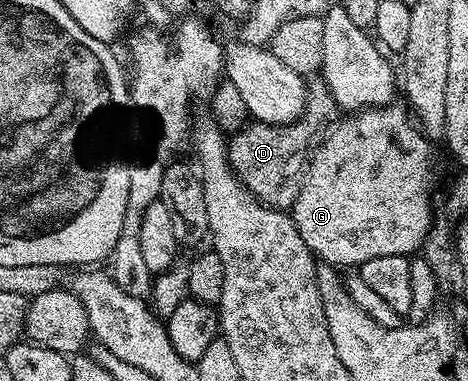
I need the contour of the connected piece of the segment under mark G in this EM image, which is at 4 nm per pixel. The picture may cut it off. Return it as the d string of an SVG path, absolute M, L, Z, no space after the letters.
M398 103L363 108L347 115L347 120L340 121L309 157L292 215L308 250L325 264L361 266L368 258L384 258L388 254L413 257L425 242L436 215L435 209L430 209L432 144L412 119L407 105Z

